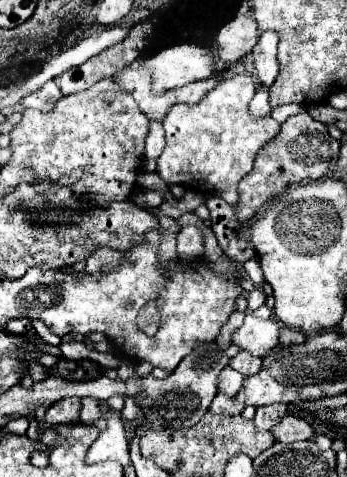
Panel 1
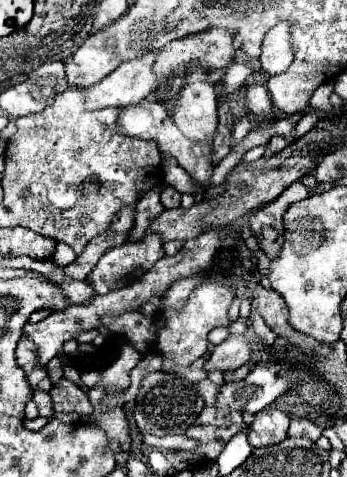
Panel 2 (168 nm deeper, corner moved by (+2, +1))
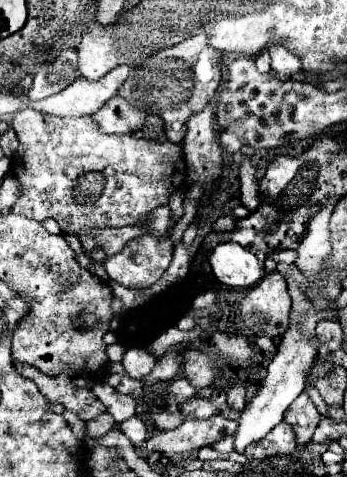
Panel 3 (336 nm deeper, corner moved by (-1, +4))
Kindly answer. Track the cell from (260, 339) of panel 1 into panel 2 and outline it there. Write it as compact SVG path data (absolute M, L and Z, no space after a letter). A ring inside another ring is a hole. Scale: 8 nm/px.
M230 335L226 341L214 347L204 369L206 371L212 371L212 369L228 371L228 369L244 365L250 359L250 355L252 355L252 343L244 335Z

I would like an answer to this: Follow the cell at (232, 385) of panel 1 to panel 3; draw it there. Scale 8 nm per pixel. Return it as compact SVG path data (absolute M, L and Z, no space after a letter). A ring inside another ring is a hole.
M175 378L175 380L171 380L171 384L167 388L167 394L175 396L179 402L185 402L185 400L193 398L197 394L197 390L185 378Z

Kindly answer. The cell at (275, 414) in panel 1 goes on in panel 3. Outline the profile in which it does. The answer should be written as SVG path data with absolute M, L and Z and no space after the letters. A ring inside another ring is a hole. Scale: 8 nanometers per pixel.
M287 422L277 424L277 428L273 428L265 438L261 438L257 444L249 444L249 448L245 448L245 456L247 460L263 460L269 456L289 456L293 454L297 448L295 444L295 432Z

